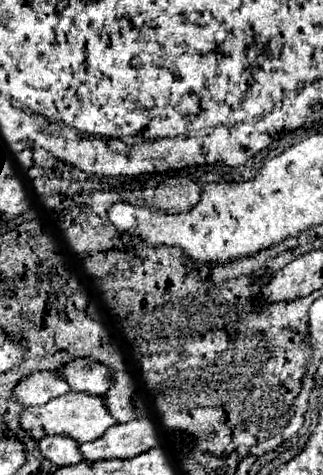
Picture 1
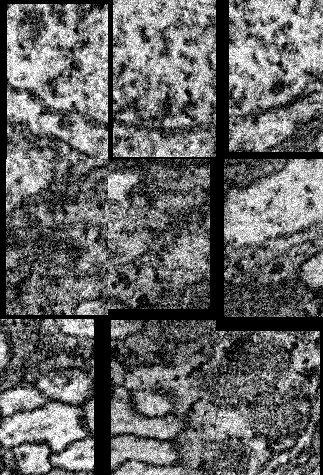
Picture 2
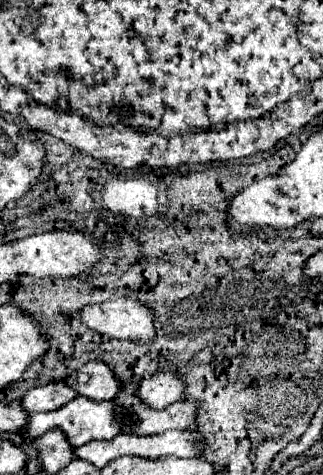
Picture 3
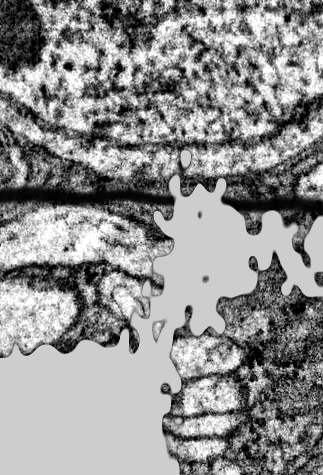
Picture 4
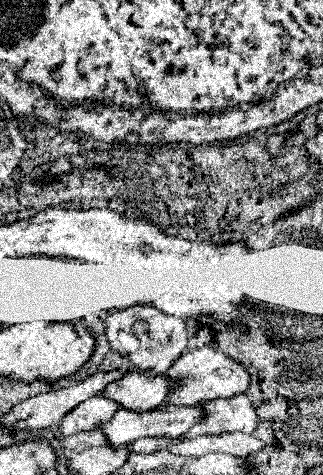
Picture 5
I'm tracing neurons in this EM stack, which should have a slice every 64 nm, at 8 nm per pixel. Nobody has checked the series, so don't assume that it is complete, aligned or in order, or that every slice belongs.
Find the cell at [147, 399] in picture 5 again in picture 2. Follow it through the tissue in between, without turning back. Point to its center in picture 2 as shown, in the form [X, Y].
[68, 387]

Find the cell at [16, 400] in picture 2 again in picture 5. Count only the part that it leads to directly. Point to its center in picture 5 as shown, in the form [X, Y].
[88, 415]

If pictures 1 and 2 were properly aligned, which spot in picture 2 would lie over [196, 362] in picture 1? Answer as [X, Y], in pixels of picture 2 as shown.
[215, 356]

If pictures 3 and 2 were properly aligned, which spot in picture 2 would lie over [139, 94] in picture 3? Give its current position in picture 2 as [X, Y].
[144, 92]

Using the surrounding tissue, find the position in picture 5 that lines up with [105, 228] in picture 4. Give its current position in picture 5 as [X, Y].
[106, 227]

